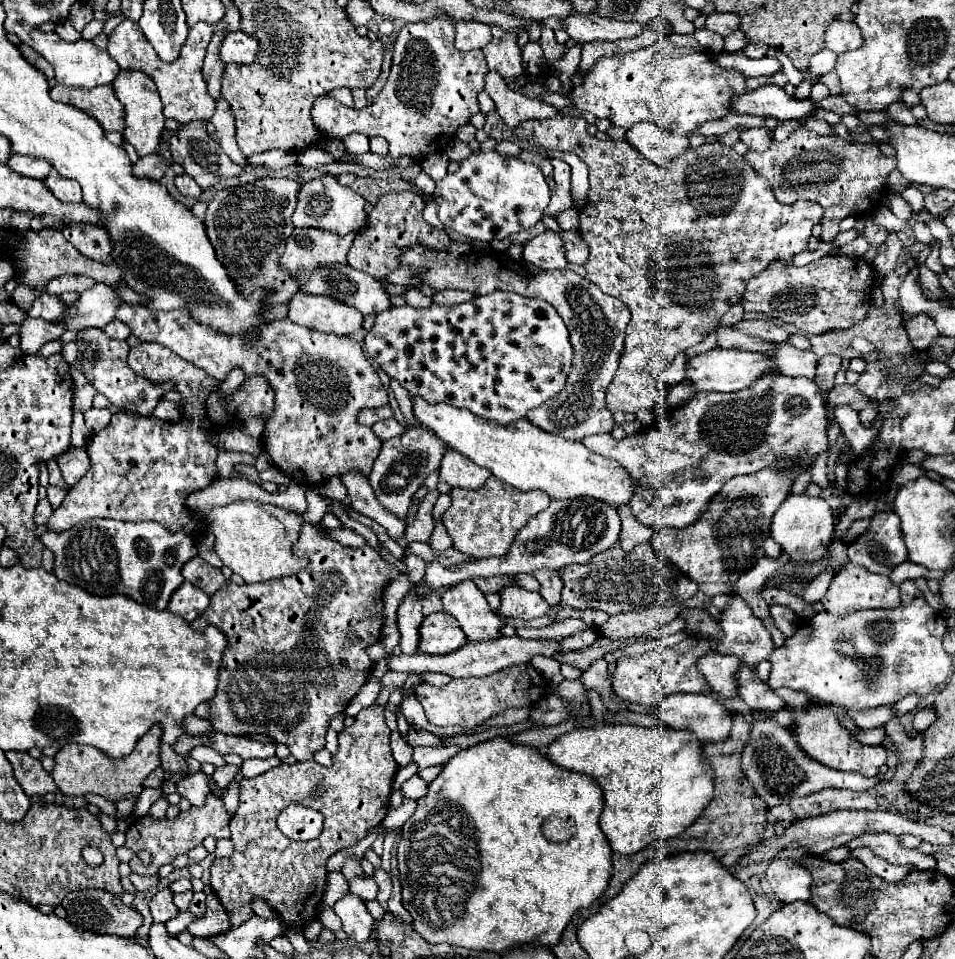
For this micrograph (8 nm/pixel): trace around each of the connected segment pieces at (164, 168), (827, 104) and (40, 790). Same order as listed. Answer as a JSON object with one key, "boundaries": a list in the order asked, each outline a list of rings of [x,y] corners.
{"boundaries":[[[[153,153],[153,155],[145,155],[141,157],[135,165],[133,165],[133,173],[137,177],[149,177],[149,179],[161,179],[167,171],[173,171],[175,175],[177,173],[183,173],[183,169],[177,165],[177,163],[167,163],[159,153]]],[[[829,95],[829,97],[823,99],[819,105],[821,105],[823,109],[827,109],[827,111],[837,113],[837,115],[843,115],[843,113],[851,113],[851,115],[855,115],[855,113],[857,113],[857,109],[851,107],[851,105],[843,99],[843,95]]],[[[7,751],[5,755],[13,765],[15,781],[27,795],[45,795],[51,791],[57,793],[57,785],[53,783],[51,773],[43,769],[41,761],[33,759],[27,751]]]]}

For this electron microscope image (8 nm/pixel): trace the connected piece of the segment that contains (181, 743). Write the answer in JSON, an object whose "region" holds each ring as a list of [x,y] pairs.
{"region":[[[181,735],[181,739],[175,743],[173,749],[175,749],[179,755],[187,757],[187,753],[189,753],[191,747],[195,747],[195,745],[205,745],[205,743],[207,743],[207,741],[201,739],[201,737],[187,737],[187,735]]]}

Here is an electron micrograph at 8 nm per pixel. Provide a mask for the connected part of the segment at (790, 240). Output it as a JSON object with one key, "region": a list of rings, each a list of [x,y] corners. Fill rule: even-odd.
{"region":[[[551,117],[551,119],[533,119],[533,121],[525,121],[521,127],[517,127],[517,135],[521,139],[527,139],[529,143],[537,145],[539,149],[559,149],[559,151],[571,151],[575,153],[581,161],[587,163],[589,167],[589,199],[585,203],[585,207],[579,211],[579,233],[581,237],[585,239],[587,247],[589,247],[589,257],[587,257],[587,263],[585,263],[585,269],[587,269],[587,277],[591,283],[595,283],[603,293],[609,293],[617,299],[623,299],[623,303],[627,303],[629,311],[631,311],[631,321],[627,325],[627,331],[625,331],[625,351],[621,355],[621,363],[619,363],[619,369],[607,389],[607,409],[611,413],[617,413],[617,411],[625,411],[625,413],[637,413],[637,411],[651,411],[655,407],[655,403],[659,401],[659,393],[655,389],[655,383],[657,383],[657,375],[663,371],[663,367],[667,367],[677,353],[681,351],[687,351],[689,347],[697,345],[699,341],[705,339],[705,335],[709,331],[713,331],[717,325],[719,325],[719,319],[721,315],[741,299],[743,291],[745,291],[745,285],[751,277],[759,275],[771,261],[775,259],[785,259],[789,261],[795,253],[801,253],[807,249],[807,239],[811,237],[811,229],[815,223],[821,221],[823,217],[823,207],[819,203],[813,203],[813,201],[797,201],[793,203],[791,207],[789,205],[783,205],[775,199],[771,187],[769,187],[769,181],[765,177],[761,177],[747,161],[745,157],[737,155],[733,147],[727,147],[723,143],[705,143],[697,149],[689,147],[683,155],[679,155],[677,159],[671,159],[669,163],[665,165],[655,165],[647,159],[643,159],[643,155],[627,141],[627,139],[605,139],[605,141],[599,141],[597,137],[589,135],[587,131],[587,121],[583,117]]]}

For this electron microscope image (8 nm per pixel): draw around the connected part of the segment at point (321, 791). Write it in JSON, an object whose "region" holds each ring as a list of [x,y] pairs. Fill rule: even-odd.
{"region":[[[371,705],[357,715],[355,725],[345,727],[339,733],[339,749],[333,755],[331,767],[323,767],[315,761],[279,765],[275,769],[261,773],[255,779],[241,781],[239,807],[237,807],[237,813],[231,817],[231,841],[235,845],[235,851],[227,859],[215,859],[211,865],[211,885],[231,917],[231,927],[239,927],[243,921],[251,917],[253,897],[261,897],[269,901],[271,907],[281,915],[287,927],[303,927],[307,921],[315,919],[317,907],[325,893],[327,859],[341,849],[357,845],[367,835],[367,831],[371,831],[375,825],[383,821],[383,817],[389,811],[391,783],[399,765],[391,757],[391,749],[389,749],[391,729],[385,723],[383,711],[385,711],[383,705]],[[291,803],[303,803],[323,813],[325,825],[323,825],[323,833],[317,839],[303,843],[303,841],[291,841],[289,837],[281,835],[275,819],[281,813],[281,809],[285,809]]]}

